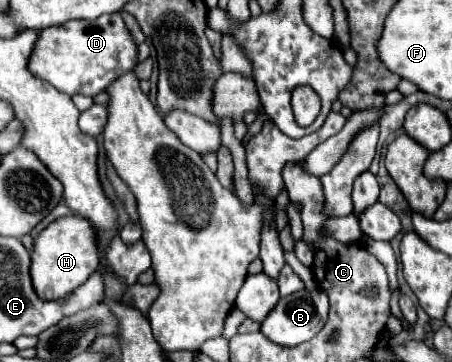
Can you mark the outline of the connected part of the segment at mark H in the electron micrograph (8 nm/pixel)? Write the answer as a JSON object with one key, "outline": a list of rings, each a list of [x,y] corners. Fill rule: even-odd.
{"outline":[[[67,215],[47,225],[33,243],[31,283],[39,299],[55,301],[77,289],[99,267],[99,251],[93,241],[93,227],[79,215]]]}

